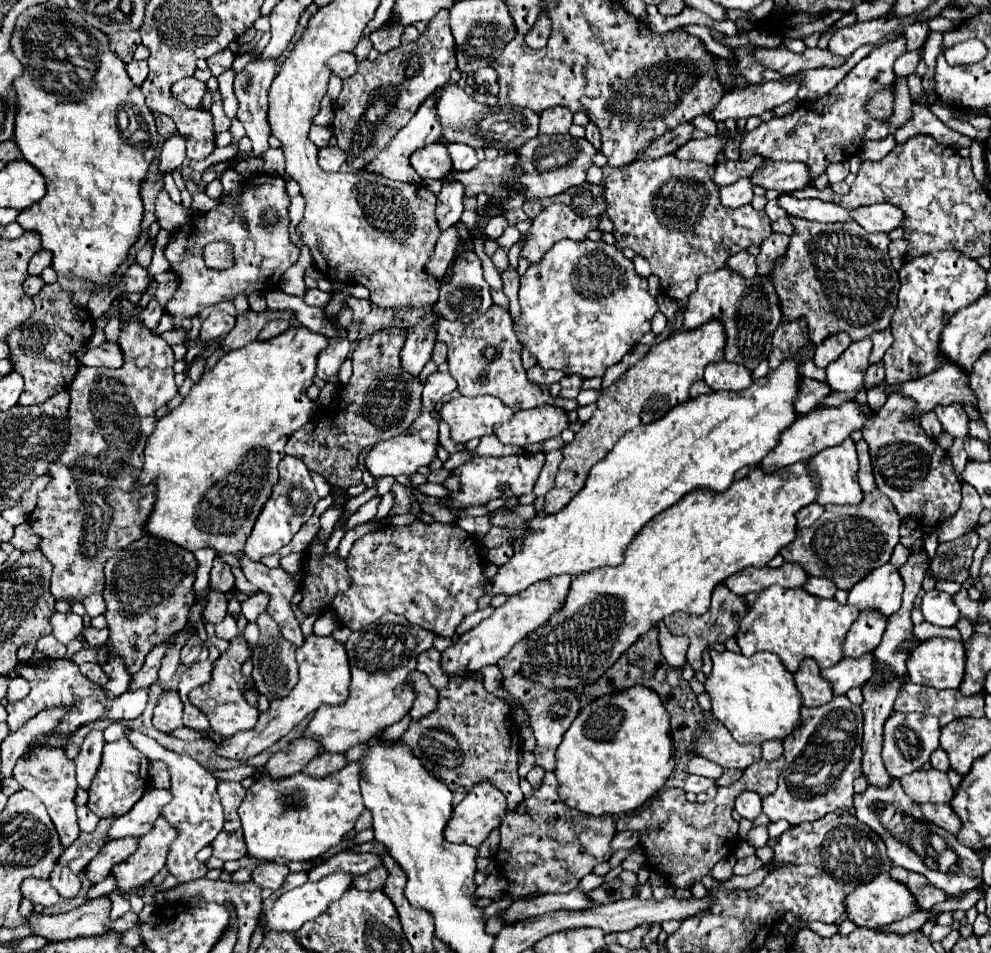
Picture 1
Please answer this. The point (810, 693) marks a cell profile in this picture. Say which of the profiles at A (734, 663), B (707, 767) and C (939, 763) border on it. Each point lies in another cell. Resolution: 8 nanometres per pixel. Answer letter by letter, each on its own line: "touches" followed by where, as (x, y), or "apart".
A: touches (798, 689)
B: apart
C: apart

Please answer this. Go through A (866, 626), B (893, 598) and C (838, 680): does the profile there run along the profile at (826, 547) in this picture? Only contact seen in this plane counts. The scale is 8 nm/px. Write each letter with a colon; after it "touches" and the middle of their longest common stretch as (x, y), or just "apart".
A: apart
B: touches (868, 575)
C: apart

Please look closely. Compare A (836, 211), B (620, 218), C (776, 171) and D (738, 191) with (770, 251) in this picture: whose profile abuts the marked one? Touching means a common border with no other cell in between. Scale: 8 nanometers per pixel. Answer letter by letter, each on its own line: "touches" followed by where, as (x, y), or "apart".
A: apart
B: touches (765, 238)
C: apart
D: apart

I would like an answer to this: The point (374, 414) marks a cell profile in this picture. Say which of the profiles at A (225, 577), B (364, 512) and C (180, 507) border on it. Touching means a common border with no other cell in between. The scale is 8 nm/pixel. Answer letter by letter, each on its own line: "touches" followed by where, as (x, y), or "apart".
A: apart
B: apart
C: touches (298, 429)

